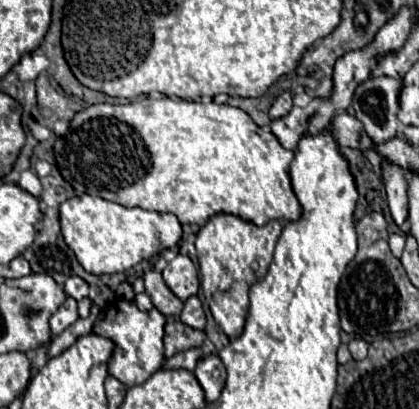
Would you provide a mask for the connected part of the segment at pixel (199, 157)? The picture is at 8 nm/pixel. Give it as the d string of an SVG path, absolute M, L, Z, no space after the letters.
M163 97L163 99L143 99L143 101L135 101L129 105L91 105L83 111L79 111L71 123L69 123L69 131L63 137L57 137L55 145L53 145L53 153L55 153L55 161L57 161L57 169L61 173L61 177L75 187L77 193L89 193L89 195L99 195L101 199L119 203L123 207L141 207L141 209L151 209L157 213L173 213L181 225L185 223L197 223L203 225L211 215L215 213L233 213L239 215L255 225L265 225L271 219L283 219L283 221L295 221L301 215L301 205L293 193L291 187L291 179L287 177L289 173L289 165L293 161L293 151L287 151L281 147L281 143L277 141L277 137L271 131L263 131L261 127L257 127L253 123L253 119L237 107L231 105L217 105L217 103L193 103L193 101L183 101L183 99L171 99L171 97Z

